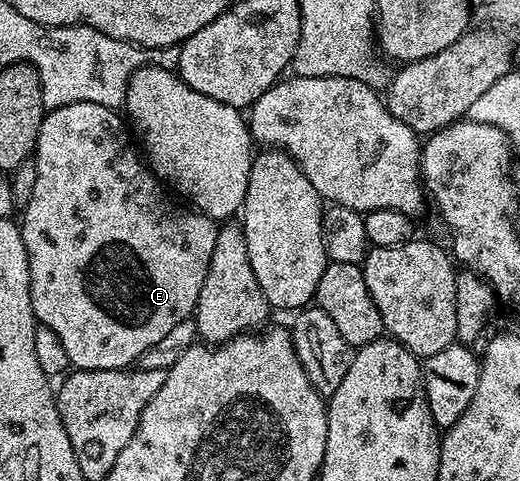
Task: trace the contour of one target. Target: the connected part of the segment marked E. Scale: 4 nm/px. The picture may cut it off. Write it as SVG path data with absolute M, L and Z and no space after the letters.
M89 102L66 104L62 108L45 113L34 151L37 168L34 192L31 193L29 202L22 208L24 222L19 223L20 235L28 253L30 300L32 310L36 313L37 323L57 334L58 340L62 340L62 344L66 347L69 363L77 370L122 370L131 367L142 356L142 352L158 344L158 340L177 327L182 320L193 317L198 304L198 292L202 292L202 280L206 280L206 272L214 256L217 223L195 208L164 198L165 187L160 179L143 161L136 162L137 151L134 149L129 127L125 119L121 115L120 119L118 115L116 110Z

